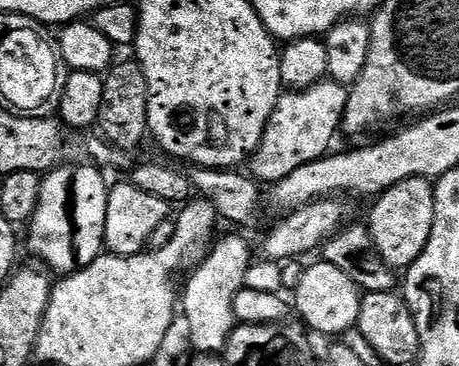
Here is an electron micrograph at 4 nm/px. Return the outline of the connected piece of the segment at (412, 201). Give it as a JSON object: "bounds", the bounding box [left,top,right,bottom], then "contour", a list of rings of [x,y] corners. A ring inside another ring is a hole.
{"bounds":[366,177,434,269],"contour":[[[410,177],[406,181],[398,181],[398,185],[375,196],[373,203],[376,204],[366,218],[366,226],[376,243],[376,252],[393,269],[411,267],[422,249],[426,249],[426,241],[430,241],[430,229],[434,229],[433,180]]]}

